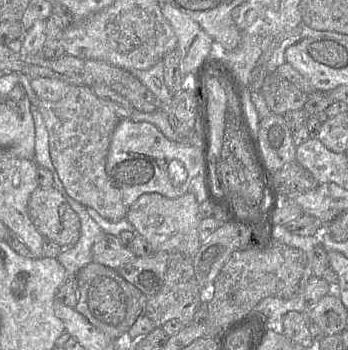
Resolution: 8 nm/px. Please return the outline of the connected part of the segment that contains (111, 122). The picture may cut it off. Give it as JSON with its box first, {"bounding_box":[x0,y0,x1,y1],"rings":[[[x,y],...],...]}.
{"bounding_box":[36,85,128,222],"rings":[[[80,85],[71,86],[66,95],[56,102],[36,97],[36,108],[48,130],[51,160],[68,195],[111,222],[125,218],[128,208],[121,191],[106,172],[111,136],[119,117],[94,94],[91,87]]]}

